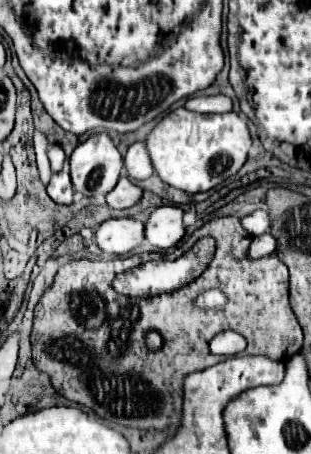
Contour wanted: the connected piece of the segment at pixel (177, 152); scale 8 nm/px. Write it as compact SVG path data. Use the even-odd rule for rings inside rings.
M183 107L167 113L147 135L145 147L149 151L155 173L169 187L181 189L189 195L209 191L235 175L247 159L251 147L249 129L237 113L199 115Z

